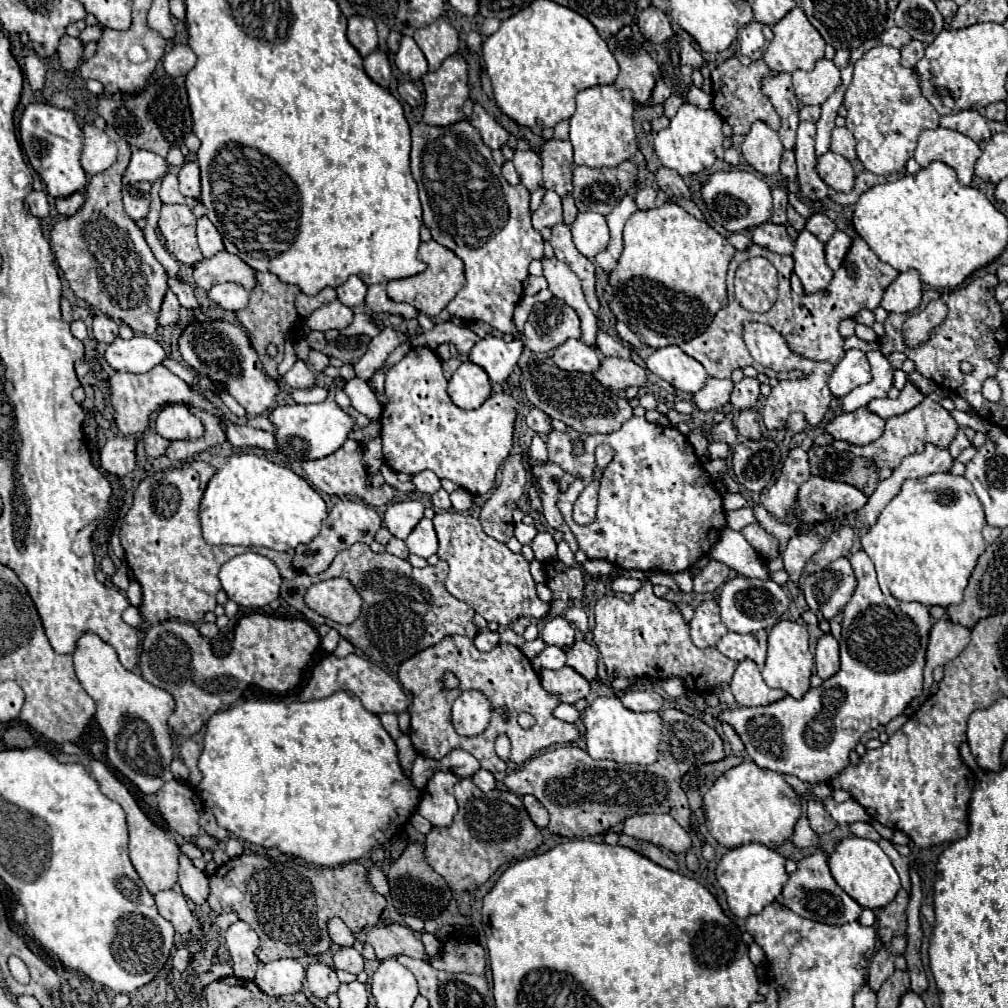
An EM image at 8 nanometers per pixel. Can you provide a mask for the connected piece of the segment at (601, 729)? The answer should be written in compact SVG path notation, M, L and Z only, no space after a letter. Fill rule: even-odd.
M596 697L584 709L582 723L586 727L586 751L592 759L648 765L658 757L662 735L662 719L658 713L636 713L626 709L618 697Z

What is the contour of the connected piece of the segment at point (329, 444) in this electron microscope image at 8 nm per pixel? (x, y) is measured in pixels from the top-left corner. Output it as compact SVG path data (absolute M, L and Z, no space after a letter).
M330 389L328 399L324 403L316 403L316 405L278 405L274 411L270 411L268 419L274 425L274 439L276 439L276 447L278 453L282 453L288 463L304 463L304 461L312 461L312 459L322 459L328 457L330 453L338 451L342 447L342 443L348 437L348 431L354 425L354 419L350 415L346 415L334 400L336 390Z

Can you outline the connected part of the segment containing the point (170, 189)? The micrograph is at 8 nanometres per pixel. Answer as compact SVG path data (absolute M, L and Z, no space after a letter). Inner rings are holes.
M174 173L164 175L162 187L160 187L160 199L162 199L162 203L182 203L182 205L188 205L188 207L192 207L196 203L194 199L184 197L178 191L178 177Z

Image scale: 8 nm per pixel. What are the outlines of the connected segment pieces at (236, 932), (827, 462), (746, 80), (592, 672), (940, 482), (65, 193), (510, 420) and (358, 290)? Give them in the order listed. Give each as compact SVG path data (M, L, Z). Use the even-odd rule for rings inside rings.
M236 921L228 927L228 931L224 933L224 939L226 939L228 951L232 955L234 975L240 979L252 979L256 975L256 965L258 965L256 931L248 923Z
M832 445L824 447L812 447L808 451L810 457L810 473L848 483L856 489L860 489L864 495L872 495L878 487L878 469L872 459L856 457L850 451L836 451Z
M736 57L726 59L722 65L718 65L712 71L712 95L714 95L714 109L716 113L720 113L720 117L732 127L734 135L746 135L750 125L754 121L764 121L768 123L774 131L780 129L780 117L776 113L776 109L772 107L772 103L768 101L768 97L764 97L760 93L760 79L764 75L774 75L774 71L770 71L764 61L754 61L752 65L742 65Z
M584 639L574 641L574 645L566 653L566 665L576 669L588 681L596 677L596 661L598 661L598 649Z
M934 473L918 479L906 479L898 495L882 509L878 521L872 527L868 527L868 531L862 535L860 543L862 551L872 559L876 567L878 583L886 585L886 589L896 599L918 601L926 607L932 605L948 607L962 601L964 589L976 567L976 561L986 549L982 537L984 525L986 525L984 509L970 481L964 477L956 477L952 473Z
M32 103L24 109L20 119L20 137L26 157L34 171L42 177L46 191L54 199L70 197L76 191L82 191L88 183L88 177L80 165L82 155L82 131L74 119L72 111L52 107L48 103Z
M428 347L410 349L402 361L386 371L388 403L380 417L384 463L406 475L430 469L472 495L484 495L492 489L498 467L510 455L518 401L500 391L492 393L482 407L464 411L450 401L446 387L442 361Z
M352 275L344 285L340 285L336 291L338 291L338 301L346 307L358 307L364 303L364 297L366 297L366 285L356 277Z

